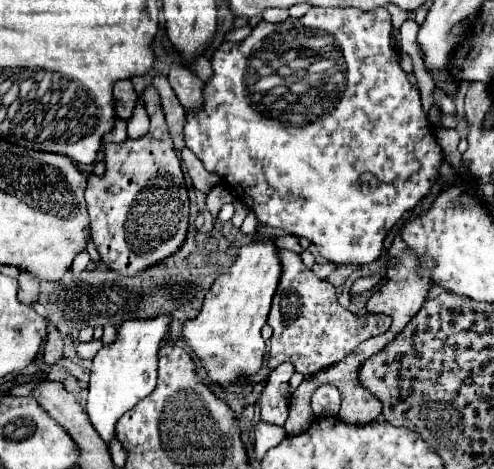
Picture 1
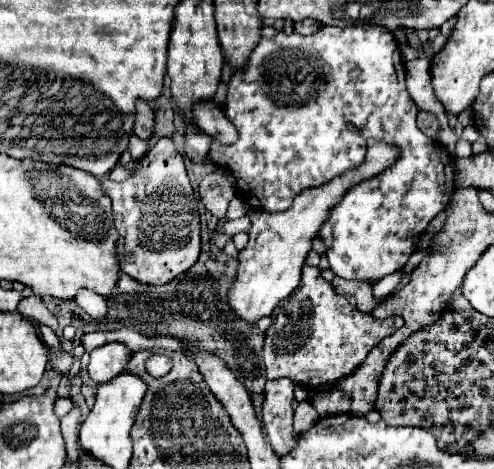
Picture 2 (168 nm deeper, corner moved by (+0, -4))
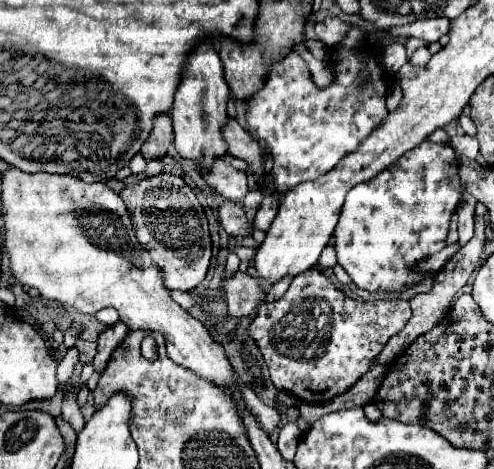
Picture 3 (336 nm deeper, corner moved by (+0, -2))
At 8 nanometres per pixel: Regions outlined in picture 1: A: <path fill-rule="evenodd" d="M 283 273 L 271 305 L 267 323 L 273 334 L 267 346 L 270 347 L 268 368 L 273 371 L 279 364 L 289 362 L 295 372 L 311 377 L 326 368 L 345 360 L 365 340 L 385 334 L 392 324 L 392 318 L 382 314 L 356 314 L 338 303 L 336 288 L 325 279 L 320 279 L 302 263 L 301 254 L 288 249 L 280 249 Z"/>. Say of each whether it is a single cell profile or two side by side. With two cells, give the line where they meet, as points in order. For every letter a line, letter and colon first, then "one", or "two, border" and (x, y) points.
A: one

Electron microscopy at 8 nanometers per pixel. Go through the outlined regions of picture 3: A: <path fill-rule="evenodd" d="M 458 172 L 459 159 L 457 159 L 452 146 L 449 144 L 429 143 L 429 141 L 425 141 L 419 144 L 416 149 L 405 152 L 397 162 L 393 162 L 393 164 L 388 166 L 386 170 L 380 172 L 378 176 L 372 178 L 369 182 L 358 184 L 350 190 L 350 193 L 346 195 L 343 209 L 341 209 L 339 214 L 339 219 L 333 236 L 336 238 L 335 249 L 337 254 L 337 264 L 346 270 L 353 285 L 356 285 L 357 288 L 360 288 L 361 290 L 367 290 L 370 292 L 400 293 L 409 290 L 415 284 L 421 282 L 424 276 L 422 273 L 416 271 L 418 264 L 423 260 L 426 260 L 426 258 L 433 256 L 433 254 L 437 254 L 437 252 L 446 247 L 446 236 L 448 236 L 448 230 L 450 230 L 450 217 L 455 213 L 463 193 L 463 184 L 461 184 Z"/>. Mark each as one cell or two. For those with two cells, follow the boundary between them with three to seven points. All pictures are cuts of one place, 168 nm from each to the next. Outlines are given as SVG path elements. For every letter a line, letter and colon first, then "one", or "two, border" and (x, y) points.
A: one

